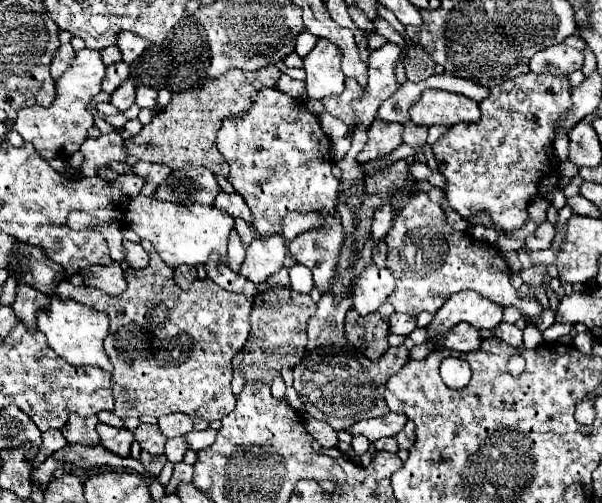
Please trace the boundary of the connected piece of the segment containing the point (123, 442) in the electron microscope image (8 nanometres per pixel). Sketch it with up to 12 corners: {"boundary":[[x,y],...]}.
{"boundary":[[97,424],[101,444],[117,456],[129,456],[133,432]]}

